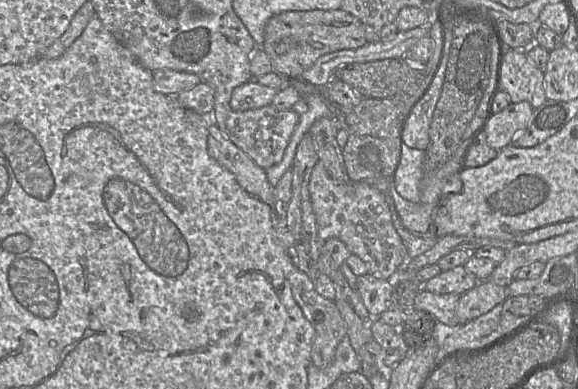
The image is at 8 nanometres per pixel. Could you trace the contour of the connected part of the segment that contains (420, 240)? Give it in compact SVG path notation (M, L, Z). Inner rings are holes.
M388 192L383 194L385 195L385 200L392 215L393 225L406 248L408 259L413 259L431 249L437 243L439 238L435 234L413 233L407 230L402 224L392 197Z

